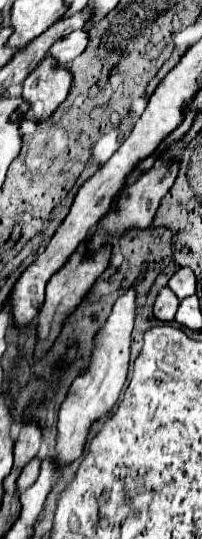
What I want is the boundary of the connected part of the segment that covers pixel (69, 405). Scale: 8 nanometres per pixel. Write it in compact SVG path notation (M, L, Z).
M137 282L121 298L117 298L105 326L95 334L89 366L77 374L59 408L59 422L57 422L59 436L55 446L55 458L59 460L61 466L73 462L81 454L91 424L111 410L127 380L129 344L131 344L131 330L135 320L135 296L137 296Z

